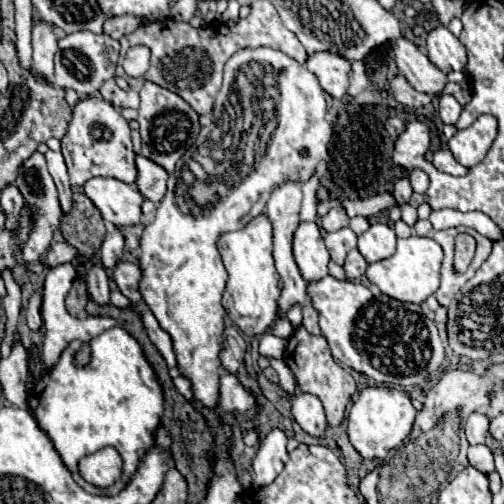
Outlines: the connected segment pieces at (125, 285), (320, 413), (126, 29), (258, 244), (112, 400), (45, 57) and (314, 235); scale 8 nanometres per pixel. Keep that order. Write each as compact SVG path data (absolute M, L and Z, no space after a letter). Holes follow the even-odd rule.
M117 263L111 279L117 283L117 287L133 303L134 307L141 305L143 299L138 291L141 269L137 263Z
M297 391L291 397L291 413L303 431L307 431L313 437L323 435L327 427L327 419L325 419L325 411L319 397L315 397L313 393Z
M121 15L121 17L111 17L103 23L103 33L113 37L113 39L121 39L127 33L133 33L137 27L141 25L139 17L133 15Z
M267 215L253 217L243 229L223 233L217 241L217 249L223 257L225 269L229 273L223 307L229 319L245 333L245 335L263 335L277 319L277 299L281 295L279 289L279 273L273 263L273 241L271 241L271 221Z
M111 327L107 331L103 331L101 335L97 335L95 339L89 341L91 345L91 361L83 367L75 365L75 353L81 347L81 341L73 341L69 343L69 347L63 351L61 359L57 361L55 367L51 367L41 381L35 385L33 395L29 397L29 409L33 413L33 417L37 419L39 427L47 433L47 437L51 439L55 451L59 453L61 461L65 463L65 467L71 471L75 483L95 495L115 495L119 493L127 481L133 477L135 469L139 467L139 461L143 459L143 453L147 453L147 449L151 449L151 445L155 445L155 433L157 427L161 423L163 417L163 391L161 385L157 381L155 371L151 369L151 365L147 363L143 349L139 347L139 343L121 327ZM103 447L115 447L123 459L123 475L121 479L107 487L107 489L99 489L93 487L89 483L83 481L83 477L77 471L77 463L81 457L91 455Z
M39 21L33 25L33 71L43 81L51 83L53 55L57 51L57 37L49 23Z
M301 221L297 225L293 235L293 257L305 281L315 281L327 275L329 251L317 223Z

